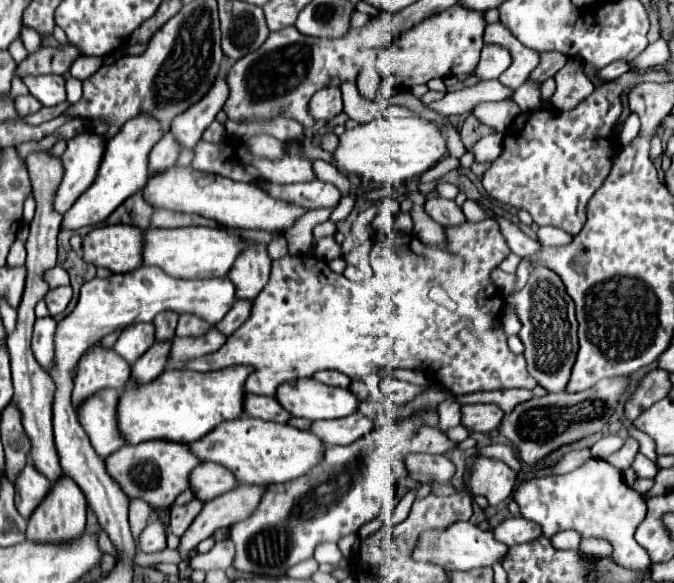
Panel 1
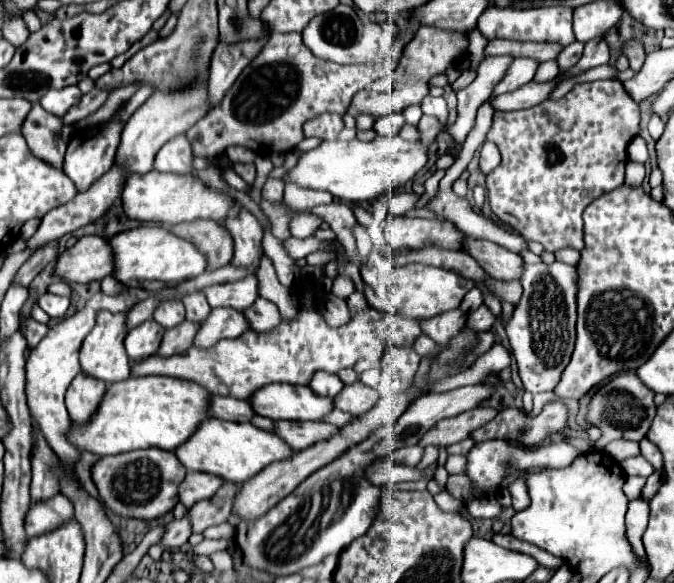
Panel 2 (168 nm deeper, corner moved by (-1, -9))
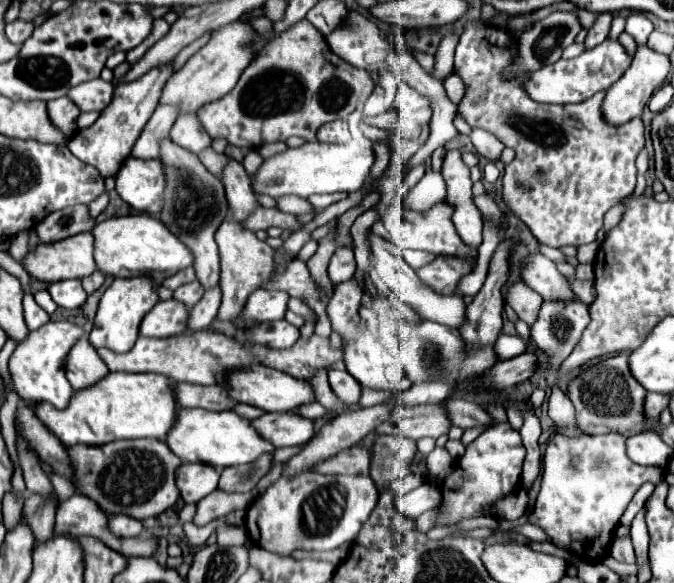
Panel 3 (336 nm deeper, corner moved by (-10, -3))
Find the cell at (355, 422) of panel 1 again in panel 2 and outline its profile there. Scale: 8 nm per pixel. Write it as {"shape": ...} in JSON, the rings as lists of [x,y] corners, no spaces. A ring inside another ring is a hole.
{"shape":[[[275,421],[275,429],[273,433],[281,439],[287,441],[287,445],[295,451],[299,449],[305,449],[313,443],[319,443],[323,439],[329,439],[331,435],[335,435],[339,431],[339,427],[335,425],[329,425],[329,423],[295,423],[295,421]]]}

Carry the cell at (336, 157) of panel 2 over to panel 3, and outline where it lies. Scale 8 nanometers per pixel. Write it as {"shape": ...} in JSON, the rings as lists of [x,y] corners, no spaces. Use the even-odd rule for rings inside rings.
{"shape":[[[320,141],[304,143],[298,149],[288,149],[276,157],[270,157],[262,163],[258,173],[252,177],[252,189],[254,193],[266,193],[270,197],[282,197],[282,195],[298,195],[308,199],[314,193],[352,193],[358,191],[376,161],[376,155],[368,147],[360,145],[326,145]]]}

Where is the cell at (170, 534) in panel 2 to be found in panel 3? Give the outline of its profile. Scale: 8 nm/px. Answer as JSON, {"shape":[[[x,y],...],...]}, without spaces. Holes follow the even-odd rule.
{"shape":[[[216,489],[210,495],[206,495],[202,501],[198,501],[192,523],[202,527],[236,509],[246,509],[252,503],[252,499],[254,499],[252,493],[222,493],[220,489]]]}

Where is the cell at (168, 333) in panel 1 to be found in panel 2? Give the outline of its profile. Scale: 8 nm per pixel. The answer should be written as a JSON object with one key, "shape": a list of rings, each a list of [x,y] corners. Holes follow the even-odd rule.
{"shape":[[[173,299],[173,301],[163,301],[155,313],[153,313],[153,319],[157,323],[161,323],[165,329],[171,329],[175,327],[177,323],[181,323],[185,319],[185,307],[179,299]]]}

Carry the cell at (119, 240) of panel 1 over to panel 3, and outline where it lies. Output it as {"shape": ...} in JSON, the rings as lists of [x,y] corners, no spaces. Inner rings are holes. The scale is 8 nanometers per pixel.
{"shape":[[[78,233],[76,237],[68,237],[64,241],[56,241],[52,245],[44,245],[40,243],[36,247],[36,251],[30,251],[24,261],[22,267],[36,279],[46,281],[46,283],[54,283],[54,281],[64,281],[64,279],[84,279],[88,275],[92,275],[94,271],[98,271],[96,261],[94,261],[94,237],[92,233]]]}

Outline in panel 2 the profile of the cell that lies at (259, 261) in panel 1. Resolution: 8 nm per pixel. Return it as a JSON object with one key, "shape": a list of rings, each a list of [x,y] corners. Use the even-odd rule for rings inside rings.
{"shape":[[[241,205],[239,213],[235,217],[223,219],[223,225],[235,241],[233,265],[243,265],[243,267],[245,265],[259,265],[263,227],[259,225],[257,217],[247,207]]]}

